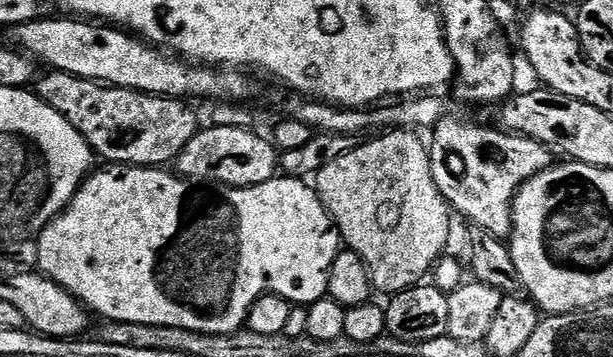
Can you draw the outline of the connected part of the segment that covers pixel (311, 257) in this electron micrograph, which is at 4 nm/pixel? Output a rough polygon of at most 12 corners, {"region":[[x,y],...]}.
{"region":[[102,166],[36,238],[95,317],[227,336],[327,299],[306,180]]}

